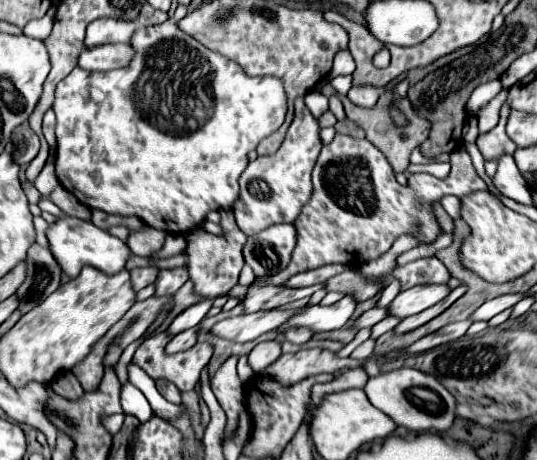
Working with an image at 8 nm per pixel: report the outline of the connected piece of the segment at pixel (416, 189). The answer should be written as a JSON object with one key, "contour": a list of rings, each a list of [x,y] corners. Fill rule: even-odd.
{"contour":[[[336,133],[332,143],[324,145],[320,151],[320,157],[312,171],[312,197],[302,207],[300,215],[294,221],[296,227],[296,247],[292,251],[292,261],[286,269],[282,269],[276,275],[268,277],[256,277],[252,285],[282,285],[286,279],[290,279],[296,273],[310,271],[316,267],[322,267],[326,263],[350,263],[350,265],[362,265],[372,259],[378,259],[382,253],[386,253],[392,243],[404,235],[404,233],[418,233],[422,243],[432,243],[440,235],[440,227],[436,218],[432,215],[430,205],[438,202],[444,195],[463,197],[466,193],[487,189],[487,185],[477,174],[470,155],[464,147],[454,151],[454,165],[446,179],[436,179],[427,173],[415,173],[411,179],[411,185],[398,185],[394,171],[382,151],[374,147],[368,139],[354,139],[350,135]]]}

